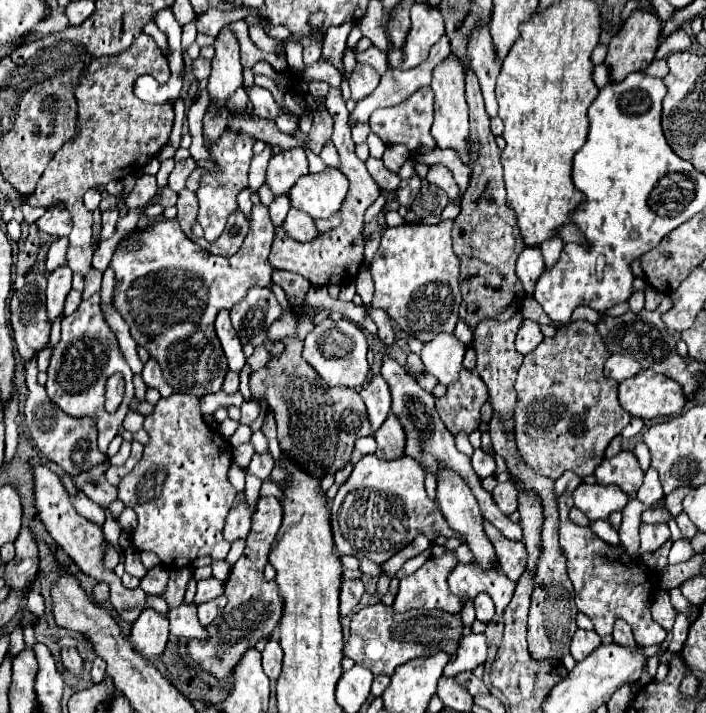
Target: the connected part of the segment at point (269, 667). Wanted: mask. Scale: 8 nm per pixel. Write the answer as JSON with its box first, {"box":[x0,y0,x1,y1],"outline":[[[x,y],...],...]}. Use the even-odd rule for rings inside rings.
{"box":[263,640,283,680],"outline":[[[269,640],[263,650],[263,670],[269,676],[269,680],[277,680],[281,676],[281,662],[283,662],[283,650],[279,642]]]}

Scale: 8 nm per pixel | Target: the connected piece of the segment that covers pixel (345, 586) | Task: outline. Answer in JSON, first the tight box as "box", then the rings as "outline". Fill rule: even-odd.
{"box":[341,580,363,616],"outline":[[[345,580],[341,584],[341,616],[347,616],[363,596],[363,582],[361,580]]]}

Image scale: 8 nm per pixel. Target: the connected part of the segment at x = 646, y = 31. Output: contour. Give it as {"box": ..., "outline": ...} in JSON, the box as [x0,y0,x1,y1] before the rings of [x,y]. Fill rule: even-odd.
{"box":[605,8,663,82],"outline":[[[637,8],[631,12],[631,16],[625,20],[625,24],[619,28],[619,32],[609,42],[609,52],[605,58],[605,64],[611,68],[611,80],[619,82],[619,78],[625,78],[631,70],[645,70],[651,60],[655,58],[655,50],[659,46],[659,34],[661,34],[663,22],[651,8]]]}

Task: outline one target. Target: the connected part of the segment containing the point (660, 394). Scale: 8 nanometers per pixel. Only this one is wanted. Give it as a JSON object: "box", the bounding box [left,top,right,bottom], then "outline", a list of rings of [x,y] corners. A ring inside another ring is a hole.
{"box":[619,370,687,420],"outline":[[[641,370],[619,384],[619,402],[631,416],[651,420],[681,414],[687,398],[675,380],[653,370]]]}

